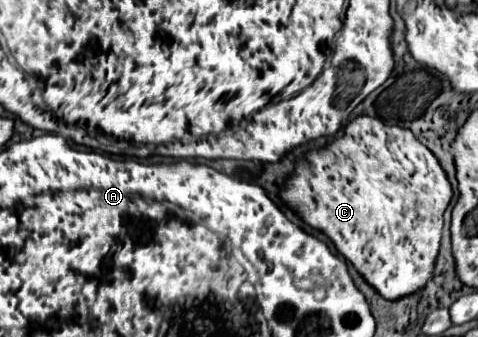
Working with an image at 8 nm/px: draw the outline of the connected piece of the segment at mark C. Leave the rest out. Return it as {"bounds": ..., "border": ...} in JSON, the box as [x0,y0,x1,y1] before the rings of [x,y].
{"bounds":[280,117,452,297],"border":[[[358,117],[344,127],[344,137],[336,139],[326,149],[310,151],[298,161],[294,175],[282,186],[280,197],[310,227],[326,229],[324,233],[336,249],[354,263],[382,297],[390,291],[410,295],[432,279],[444,225],[442,215],[452,199],[452,189],[438,159],[414,139],[412,131],[388,127],[374,117]]]}

